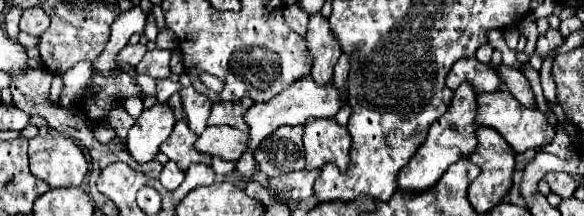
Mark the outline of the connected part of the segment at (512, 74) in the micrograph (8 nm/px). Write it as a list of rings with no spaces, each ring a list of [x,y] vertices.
[[[501,64],[501,66],[497,68],[497,72],[501,74],[501,80],[507,84],[509,92],[511,92],[523,106],[533,108],[533,110],[537,108],[535,94],[533,94],[533,90],[531,90],[531,86],[529,86],[529,80],[525,78],[523,72],[519,72],[519,70],[515,70],[515,68],[509,68],[509,66],[505,66],[505,64]]]

